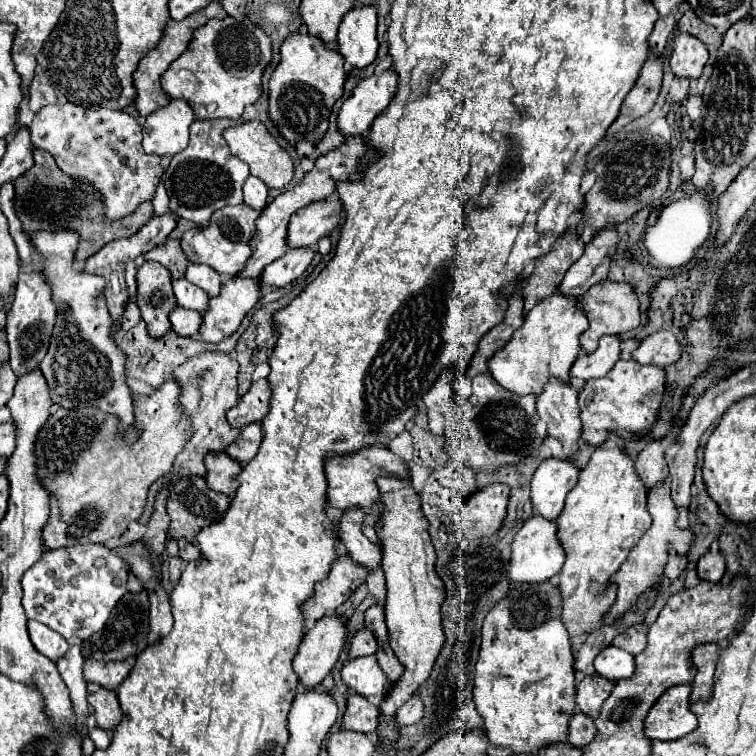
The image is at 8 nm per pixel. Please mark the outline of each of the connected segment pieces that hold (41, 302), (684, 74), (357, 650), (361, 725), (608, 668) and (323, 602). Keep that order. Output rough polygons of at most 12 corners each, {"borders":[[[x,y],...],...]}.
{"borders":[[[20,272],[6,316],[10,368],[36,370],[56,324],[44,274]],[[692,34],[674,40],[670,68],[680,78],[700,78],[706,46]],[[368,628],[350,640],[350,658],[374,654],[378,642]],[[350,694],[342,730],[370,734],[378,728],[378,708]],[[608,646],[594,658],[596,674],[618,682],[632,676],[634,656]],[[348,554],[332,562],[328,576],[300,608],[318,622],[334,612],[366,580],[366,566]]]}

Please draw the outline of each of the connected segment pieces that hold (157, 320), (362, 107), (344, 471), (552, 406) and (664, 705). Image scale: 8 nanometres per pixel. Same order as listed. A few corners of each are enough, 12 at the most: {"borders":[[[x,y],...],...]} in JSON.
{"borders":[[[156,262],[136,274],[136,304],[148,336],[170,330],[172,276]],[[392,68],[364,78],[342,104],[338,128],[362,136],[396,94]],[[390,450],[328,456],[328,506],[368,510],[376,476],[410,478]],[[548,382],[538,396],[538,416],[548,436],[562,442],[562,460],[582,444],[578,392]],[[690,686],[668,688],[650,708],[644,734],[676,740],[696,728]]]}

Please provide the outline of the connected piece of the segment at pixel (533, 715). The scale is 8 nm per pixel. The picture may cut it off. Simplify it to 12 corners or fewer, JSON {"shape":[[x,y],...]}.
{"shape":[[552,582],[484,618],[474,704],[488,740],[568,738],[574,658]]}

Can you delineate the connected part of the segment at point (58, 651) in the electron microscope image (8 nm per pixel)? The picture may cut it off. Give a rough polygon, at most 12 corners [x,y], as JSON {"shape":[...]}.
{"shape":[[28,620],[34,648],[52,662],[68,652],[60,634]]}

